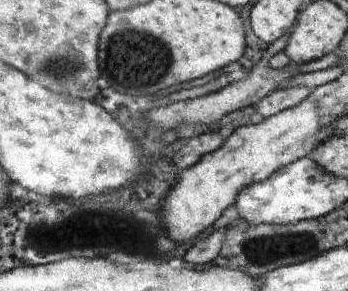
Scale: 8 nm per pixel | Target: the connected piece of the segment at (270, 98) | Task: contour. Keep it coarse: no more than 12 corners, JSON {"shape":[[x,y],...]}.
{"shape":[[306,85],[271,91],[251,106],[264,117],[296,107]]}

